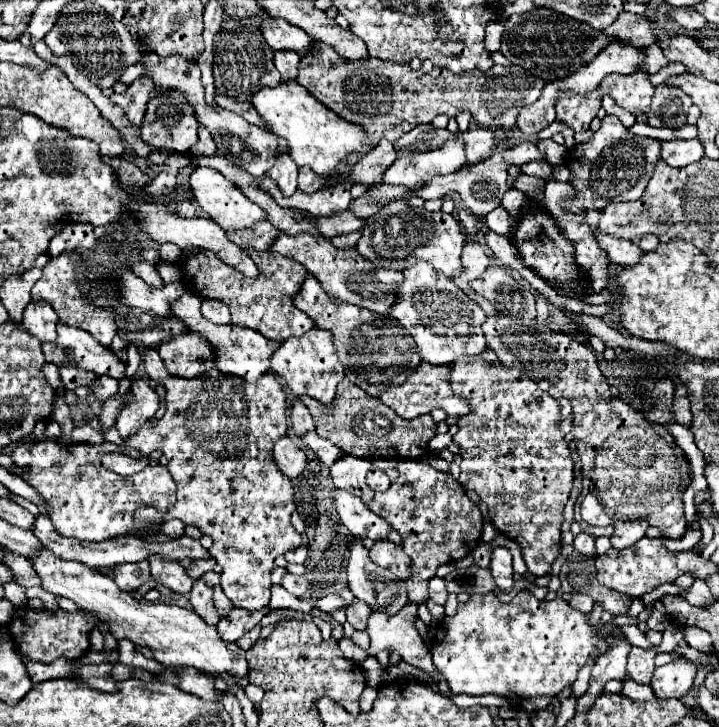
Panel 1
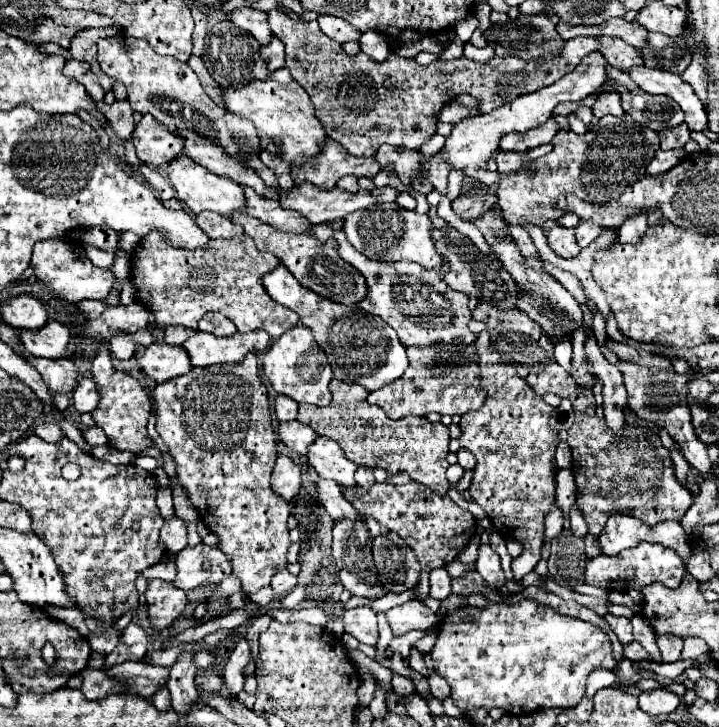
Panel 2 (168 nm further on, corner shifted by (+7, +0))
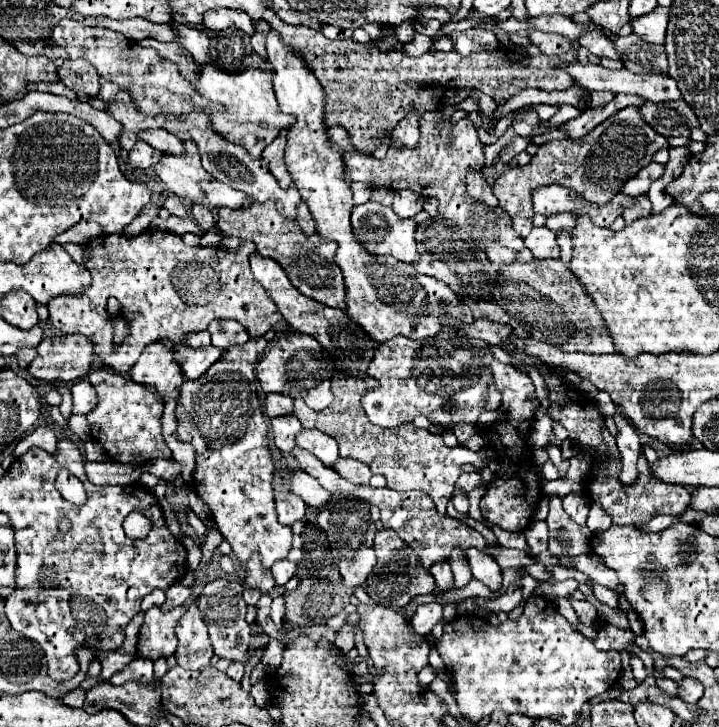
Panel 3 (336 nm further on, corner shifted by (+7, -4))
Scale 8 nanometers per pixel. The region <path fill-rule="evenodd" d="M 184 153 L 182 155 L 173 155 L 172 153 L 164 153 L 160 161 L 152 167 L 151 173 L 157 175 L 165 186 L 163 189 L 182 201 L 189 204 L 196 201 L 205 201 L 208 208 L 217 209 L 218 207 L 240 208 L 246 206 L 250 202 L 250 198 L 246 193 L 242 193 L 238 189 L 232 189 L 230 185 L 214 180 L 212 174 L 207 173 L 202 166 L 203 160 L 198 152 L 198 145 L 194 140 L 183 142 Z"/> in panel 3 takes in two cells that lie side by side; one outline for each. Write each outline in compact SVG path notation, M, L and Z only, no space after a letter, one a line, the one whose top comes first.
M194 140L183 142L183 146L182 155L163 152L160 161L152 167L151 173L155 173L165 183L165 191L181 198L185 203L205 201L200 184L214 178L202 166L203 160Z
M203 181L200 188L205 195L205 203L208 208L214 210L218 207L240 208L250 202L250 198L246 193L242 193L238 189L232 189L230 185L221 183L221 181Z

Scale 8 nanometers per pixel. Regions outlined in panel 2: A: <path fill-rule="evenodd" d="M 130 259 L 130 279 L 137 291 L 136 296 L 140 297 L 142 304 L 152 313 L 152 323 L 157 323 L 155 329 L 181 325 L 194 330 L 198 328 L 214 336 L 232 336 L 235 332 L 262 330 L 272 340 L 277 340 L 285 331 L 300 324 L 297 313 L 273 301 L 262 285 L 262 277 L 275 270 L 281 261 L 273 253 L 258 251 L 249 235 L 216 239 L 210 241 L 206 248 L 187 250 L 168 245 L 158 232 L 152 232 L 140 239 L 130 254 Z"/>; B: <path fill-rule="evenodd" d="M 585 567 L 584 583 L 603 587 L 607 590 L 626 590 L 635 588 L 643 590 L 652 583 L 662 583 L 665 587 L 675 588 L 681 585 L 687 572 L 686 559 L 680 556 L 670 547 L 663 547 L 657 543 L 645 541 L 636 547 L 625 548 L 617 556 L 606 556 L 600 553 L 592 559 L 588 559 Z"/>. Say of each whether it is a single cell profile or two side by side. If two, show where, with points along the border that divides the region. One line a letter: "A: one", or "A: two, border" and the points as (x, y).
A: two, border (198, 327), (197, 322), (208, 311), (218, 311), (230, 320), (237, 331)
B: one

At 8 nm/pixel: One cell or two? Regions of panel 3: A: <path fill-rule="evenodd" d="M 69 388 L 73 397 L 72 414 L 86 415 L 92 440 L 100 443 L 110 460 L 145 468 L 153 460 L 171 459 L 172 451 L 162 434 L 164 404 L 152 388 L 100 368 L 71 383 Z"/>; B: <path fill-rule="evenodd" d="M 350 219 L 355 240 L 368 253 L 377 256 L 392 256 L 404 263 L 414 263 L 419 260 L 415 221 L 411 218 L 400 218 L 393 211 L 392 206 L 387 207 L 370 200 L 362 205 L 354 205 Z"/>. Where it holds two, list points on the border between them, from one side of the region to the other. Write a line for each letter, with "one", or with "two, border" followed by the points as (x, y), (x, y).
A: two, border (86, 377), (93, 387), (97, 398), (96, 404), (87, 415)
B: one

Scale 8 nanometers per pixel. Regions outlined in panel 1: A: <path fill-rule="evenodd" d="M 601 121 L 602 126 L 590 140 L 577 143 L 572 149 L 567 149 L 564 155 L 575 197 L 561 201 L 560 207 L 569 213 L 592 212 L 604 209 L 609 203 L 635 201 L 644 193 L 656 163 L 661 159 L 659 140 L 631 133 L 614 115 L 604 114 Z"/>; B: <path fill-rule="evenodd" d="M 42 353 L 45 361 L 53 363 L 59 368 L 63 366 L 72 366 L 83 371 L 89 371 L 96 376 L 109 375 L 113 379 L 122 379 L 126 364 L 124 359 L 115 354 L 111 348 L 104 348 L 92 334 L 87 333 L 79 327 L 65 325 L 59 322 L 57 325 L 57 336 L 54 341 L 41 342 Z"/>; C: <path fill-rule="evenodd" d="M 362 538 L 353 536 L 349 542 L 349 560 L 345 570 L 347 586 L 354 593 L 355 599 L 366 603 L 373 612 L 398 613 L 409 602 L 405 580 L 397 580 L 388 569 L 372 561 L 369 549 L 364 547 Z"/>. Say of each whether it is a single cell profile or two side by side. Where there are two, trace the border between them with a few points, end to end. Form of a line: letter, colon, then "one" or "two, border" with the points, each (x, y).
A: one
B: one
C: one

